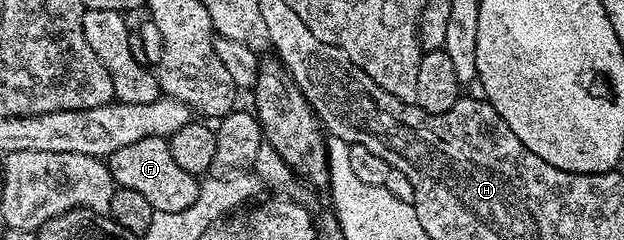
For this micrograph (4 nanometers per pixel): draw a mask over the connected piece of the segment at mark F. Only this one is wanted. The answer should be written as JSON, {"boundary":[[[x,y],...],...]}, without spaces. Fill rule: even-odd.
{"boundary":[[[151,136],[142,138],[140,142],[130,142],[128,146],[114,150],[114,154],[106,158],[106,163],[117,188],[135,190],[137,194],[142,194],[142,198],[150,202],[153,212],[184,210],[198,196],[200,184],[197,177],[186,174],[186,170],[182,170],[182,166],[174,162],[165,137]]]}

